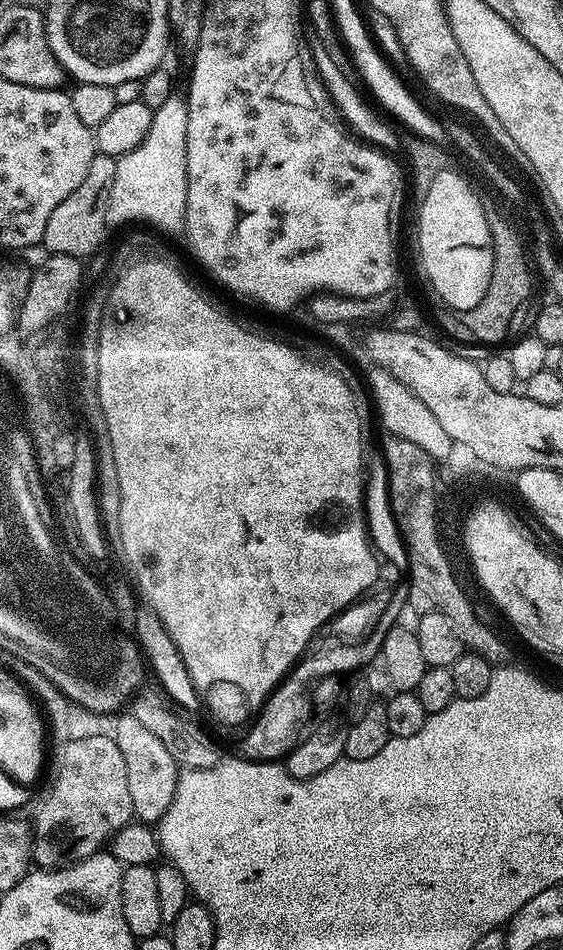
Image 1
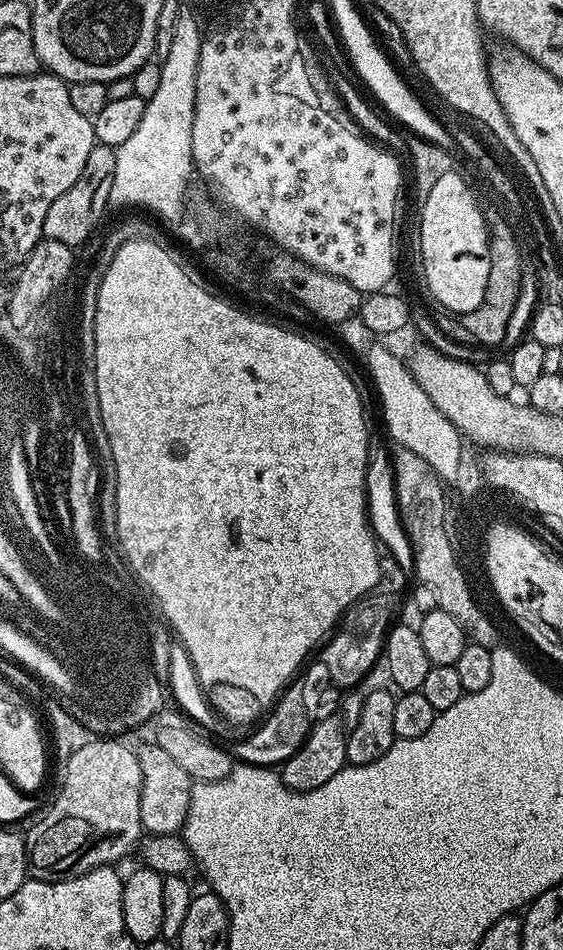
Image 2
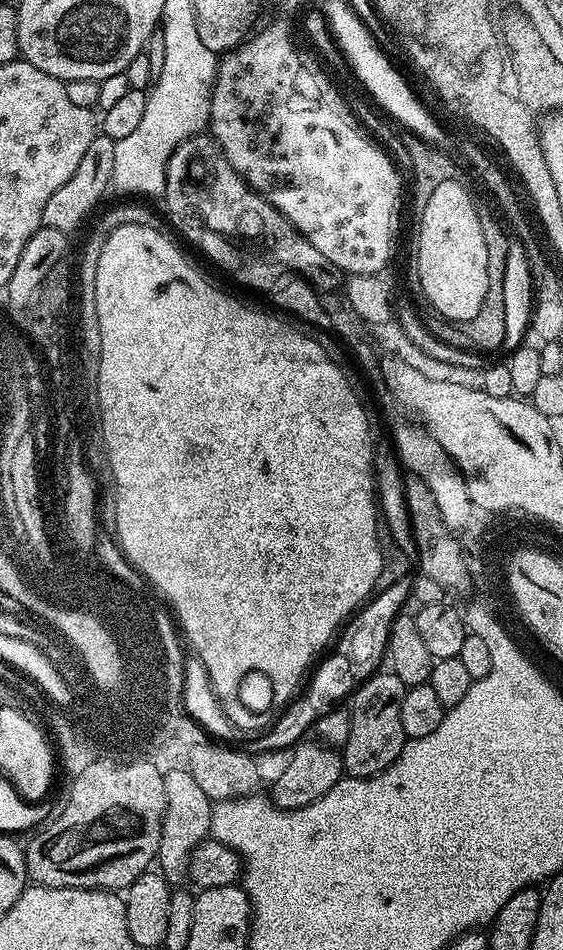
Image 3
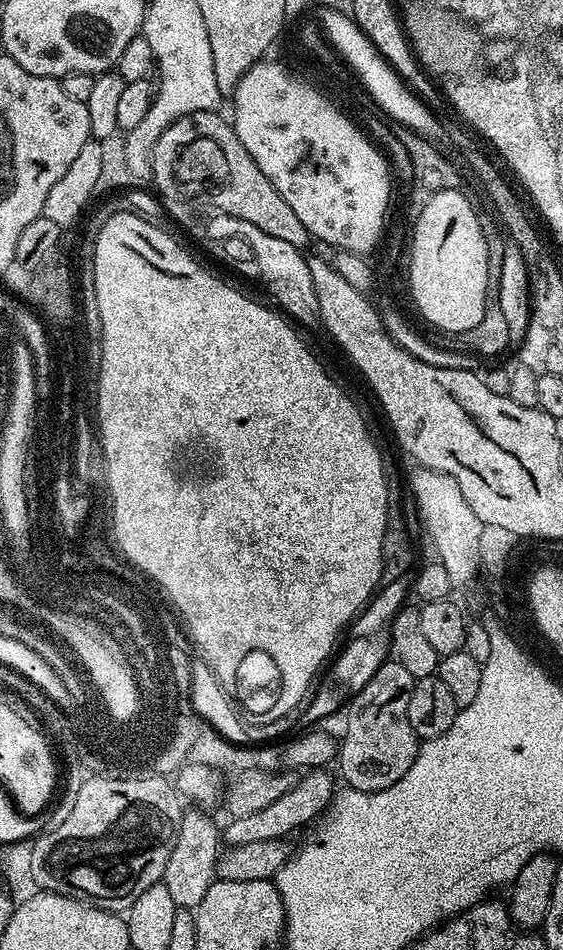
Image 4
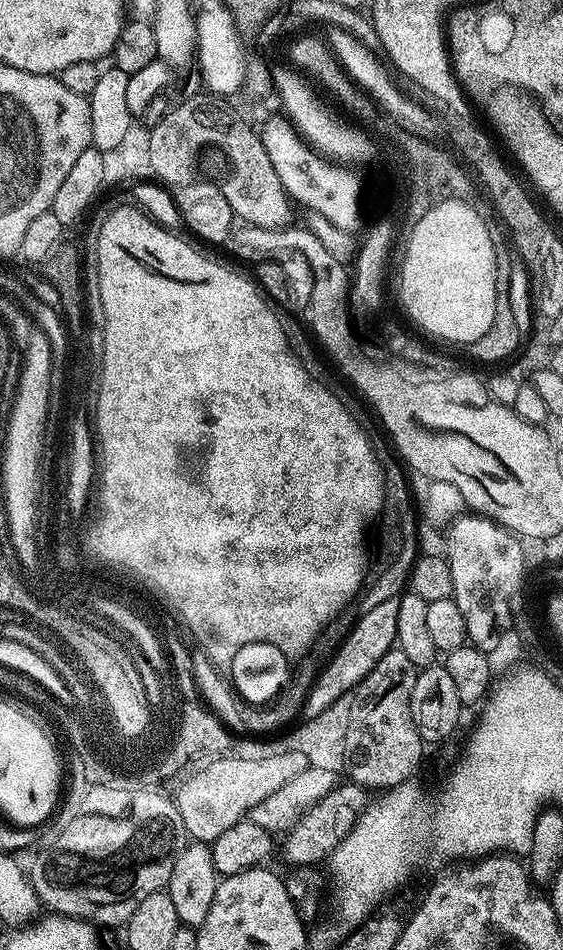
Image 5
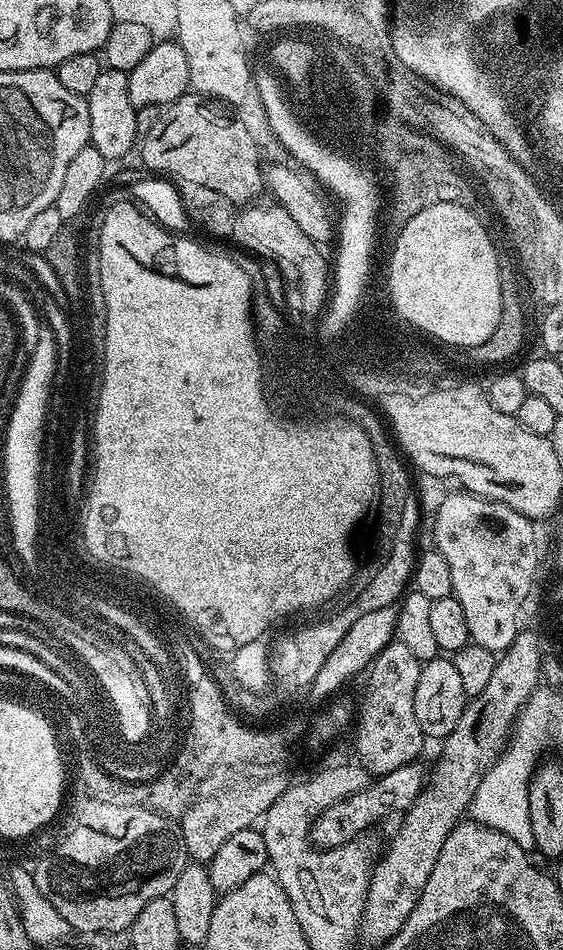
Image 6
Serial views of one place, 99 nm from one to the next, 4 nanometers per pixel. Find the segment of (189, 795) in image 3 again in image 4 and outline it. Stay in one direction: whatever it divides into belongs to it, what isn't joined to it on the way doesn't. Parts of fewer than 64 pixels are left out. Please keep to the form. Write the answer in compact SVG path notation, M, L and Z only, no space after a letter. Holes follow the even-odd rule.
M204 810L185 811L180 820L180 829L176 835L176 845L170 854L170 862L166 862L162 883L170 890L170 898L174 898L177 908L195 909L202 902L206 890L210 890L213 880L217 879L216 862L222 851L222 832L207 816Z

